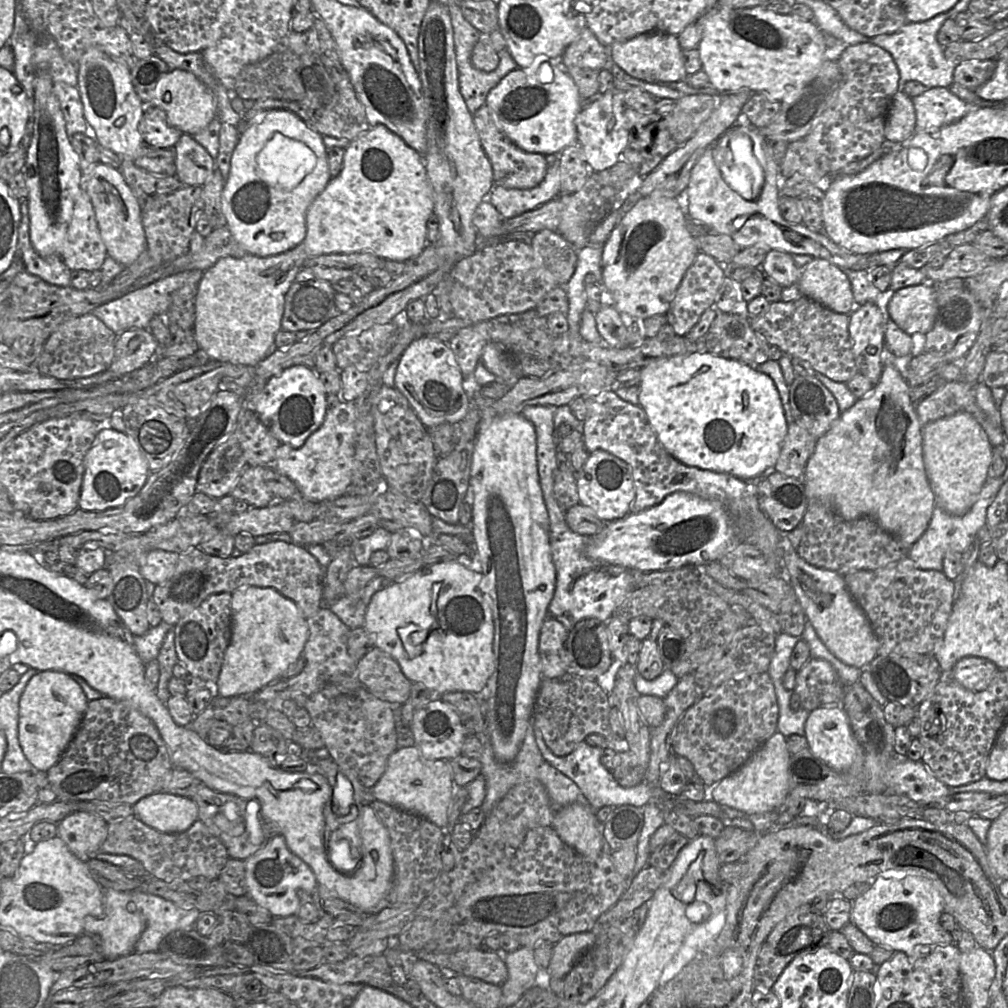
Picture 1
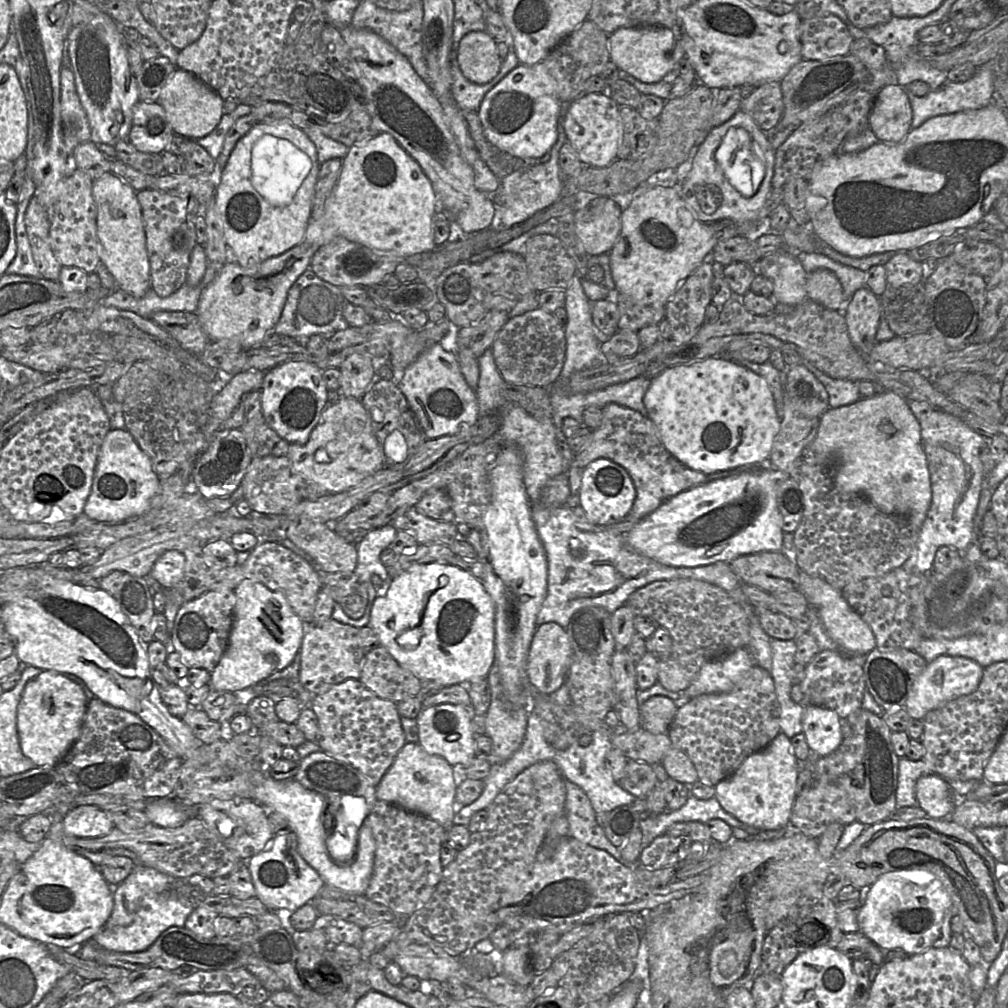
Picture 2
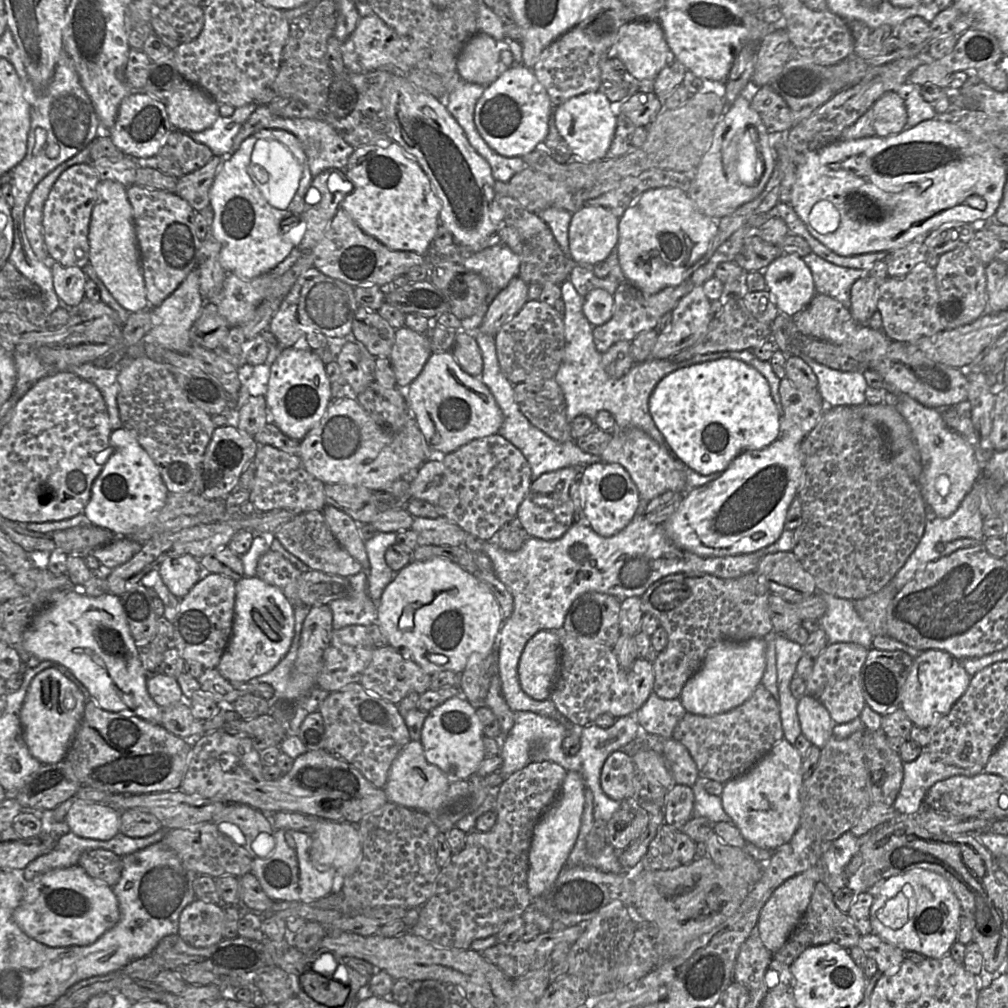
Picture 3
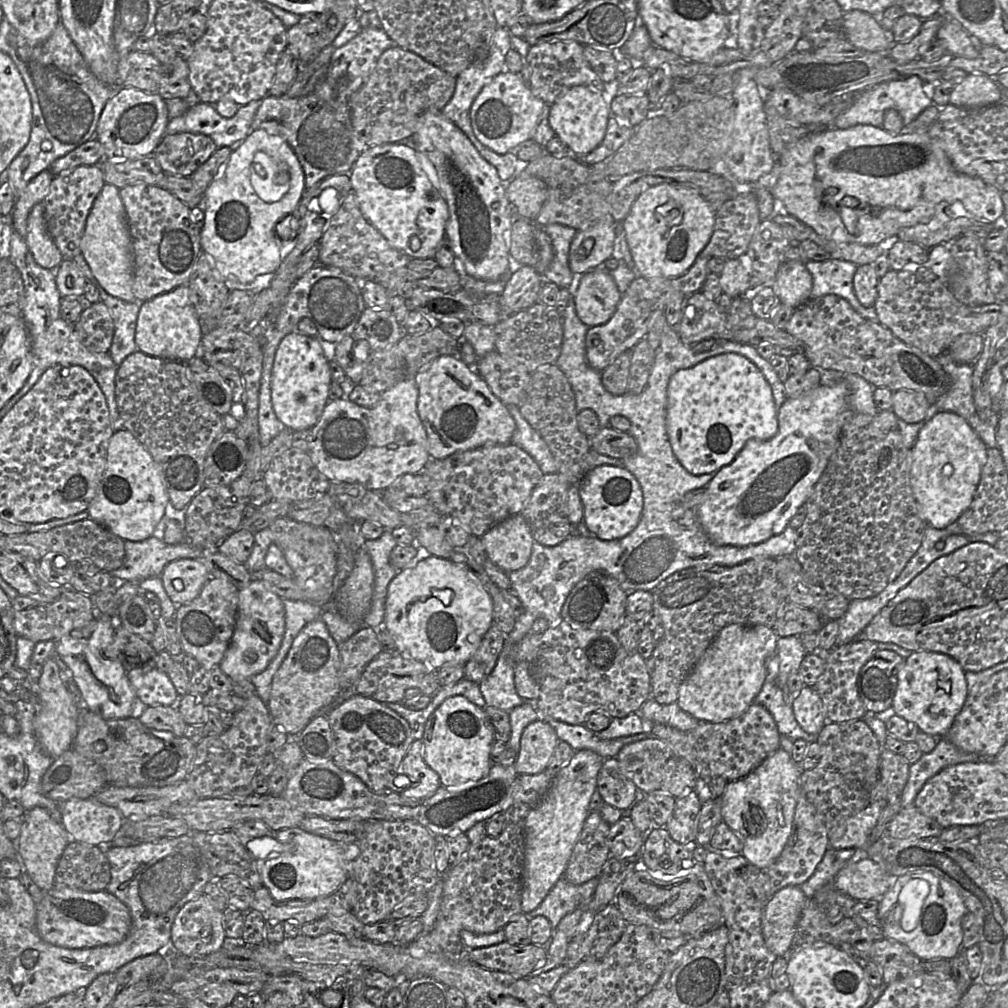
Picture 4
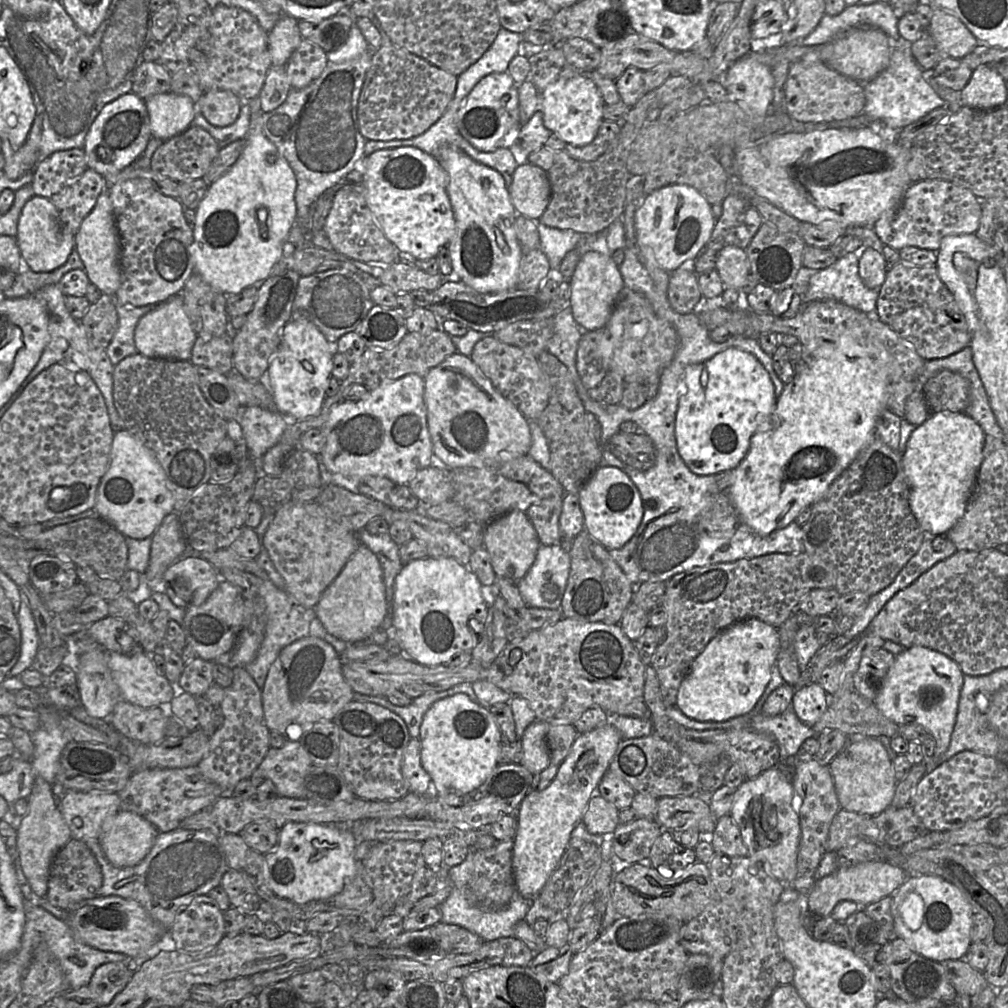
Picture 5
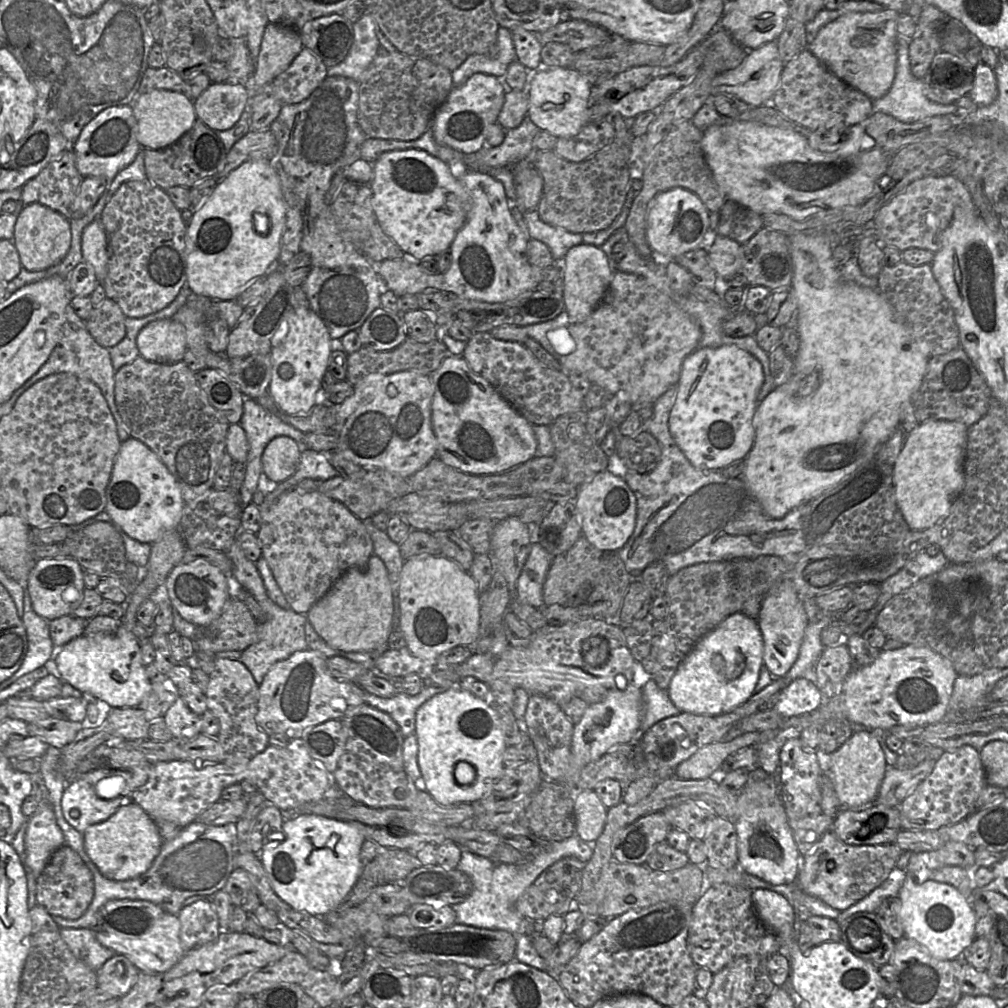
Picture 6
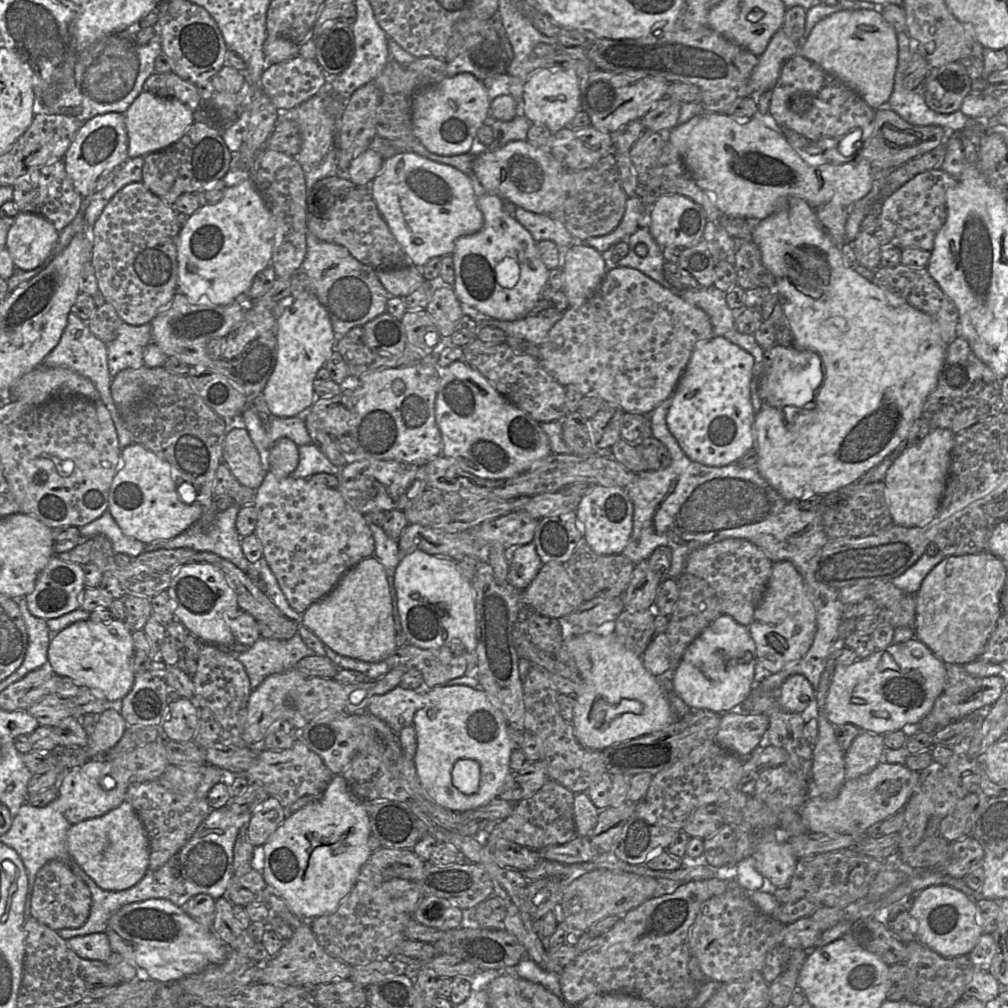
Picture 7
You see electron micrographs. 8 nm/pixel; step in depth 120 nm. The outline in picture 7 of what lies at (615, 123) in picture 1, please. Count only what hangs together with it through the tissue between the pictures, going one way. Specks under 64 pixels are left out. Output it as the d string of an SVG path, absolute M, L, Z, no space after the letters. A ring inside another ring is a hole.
M539 69L524 83L522 113L533 125L546 126L554 133L565 128L580 110L580 78L573 70Z

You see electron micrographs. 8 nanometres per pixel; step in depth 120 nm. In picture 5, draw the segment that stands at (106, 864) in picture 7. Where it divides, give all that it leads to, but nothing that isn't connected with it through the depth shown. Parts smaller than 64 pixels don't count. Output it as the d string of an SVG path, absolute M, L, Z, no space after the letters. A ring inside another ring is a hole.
M120 810L104 821L98 840L111 864L131 867L147 856L158 833L155 826L142 816Z

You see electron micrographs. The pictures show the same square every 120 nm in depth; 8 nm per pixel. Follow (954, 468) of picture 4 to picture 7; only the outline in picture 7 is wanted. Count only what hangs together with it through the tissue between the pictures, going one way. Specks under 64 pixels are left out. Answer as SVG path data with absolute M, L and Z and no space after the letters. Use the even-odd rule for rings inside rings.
M931 429L920 443L899 450L884 479L884 497L894 524L923 527L935 518L946 487L955 435L948 429Z

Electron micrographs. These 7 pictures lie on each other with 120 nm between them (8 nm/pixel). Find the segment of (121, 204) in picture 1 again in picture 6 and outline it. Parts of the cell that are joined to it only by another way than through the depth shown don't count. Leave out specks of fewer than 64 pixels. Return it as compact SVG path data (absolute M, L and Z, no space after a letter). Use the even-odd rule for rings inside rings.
M96 218L83 230L82 256L94 267L98 283L103 282L108 270L108 254L107 235L100 218Z

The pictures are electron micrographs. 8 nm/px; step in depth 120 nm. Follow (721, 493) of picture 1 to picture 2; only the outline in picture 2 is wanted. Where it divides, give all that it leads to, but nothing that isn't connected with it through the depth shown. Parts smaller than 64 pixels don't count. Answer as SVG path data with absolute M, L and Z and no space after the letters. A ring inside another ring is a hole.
M609 403L602 408L601 425L593 430L588 446L574 455L571 465L584 469L599 458L612 460L631 477L636 497L628 516L634 519L643 519L667 499L708 482L708 475L686 467L667 451L648 416L616 403Z

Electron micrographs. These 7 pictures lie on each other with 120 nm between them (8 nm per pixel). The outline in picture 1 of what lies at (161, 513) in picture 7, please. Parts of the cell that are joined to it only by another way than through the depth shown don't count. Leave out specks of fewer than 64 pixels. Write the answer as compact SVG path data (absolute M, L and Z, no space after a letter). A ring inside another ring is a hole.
M103 428L98 432L83 463L84 475L78 508L84 511L104 511L124 505L139 493L151 473L134 439L112 428Z

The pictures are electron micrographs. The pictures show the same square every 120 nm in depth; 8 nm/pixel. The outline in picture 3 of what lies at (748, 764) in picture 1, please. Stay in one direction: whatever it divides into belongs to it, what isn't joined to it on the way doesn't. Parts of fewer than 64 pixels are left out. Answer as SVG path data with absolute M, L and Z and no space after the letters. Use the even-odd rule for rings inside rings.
M782 738L748 771L724 783L723 809L747 842L775 850L795 834L801 816L802 761L794 745Z

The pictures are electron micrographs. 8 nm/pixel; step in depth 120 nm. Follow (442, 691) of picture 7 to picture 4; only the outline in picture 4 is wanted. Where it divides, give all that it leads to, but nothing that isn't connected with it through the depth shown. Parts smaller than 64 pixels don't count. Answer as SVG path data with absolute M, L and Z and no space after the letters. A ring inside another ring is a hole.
M462 695L445 699L425 723L422 756L440 778L442 787L460 788L484 778L491 768L490 750L495 741L484 708Z

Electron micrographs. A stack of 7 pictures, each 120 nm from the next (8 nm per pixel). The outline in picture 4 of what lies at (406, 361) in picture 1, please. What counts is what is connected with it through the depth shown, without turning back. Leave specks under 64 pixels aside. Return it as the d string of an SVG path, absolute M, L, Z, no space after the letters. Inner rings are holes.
M458 355L436 358L415 376L415 380L419 389L417 409L427 432L430 459L444 459L456 452L484 445L511 443L516 423L508 406L493 394L474 367L464 363Z

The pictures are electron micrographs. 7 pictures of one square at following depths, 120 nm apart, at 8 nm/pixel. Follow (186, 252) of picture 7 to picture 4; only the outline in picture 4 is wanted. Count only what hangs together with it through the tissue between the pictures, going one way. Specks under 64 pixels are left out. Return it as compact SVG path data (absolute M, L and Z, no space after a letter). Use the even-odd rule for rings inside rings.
M256 129L249 133L249 135L243 140L242 144L235 150L232 151L228 161L223 166L221 171L217 174L217 176L210 183L205 193L203 194L202 200L202 210L205 213L204 225L200 230L200 245L201 249L204 253L211 256L213 260L213 264L219 274L219 276L229 285L229 290L251 290L257 291L257 287L253 287L251 284L255 281L255 279L264 274L274 274L278 269L279 265L285 258L285 256L291 251L294 247L295 242L292 240L281 240L282 233L285 234L284 231L281 230L281 225L285 223L285 221L292 220L293 213L297 208L300 200L302 199L303 193L305 190L305 174L303 168L291 146L287 143L287 141L277 135L270 134L268 131L264 129ZM255 163L261 164L265 171L266 176L261 177L254 169Z

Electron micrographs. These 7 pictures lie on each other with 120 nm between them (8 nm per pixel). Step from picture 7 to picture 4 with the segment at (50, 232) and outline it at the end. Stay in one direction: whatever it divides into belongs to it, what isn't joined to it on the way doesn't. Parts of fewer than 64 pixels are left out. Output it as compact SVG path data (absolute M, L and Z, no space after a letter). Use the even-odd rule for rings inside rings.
M43 202L36 204L28 216L25 242L41 267L54 271L63 261L61 252L47 230Z

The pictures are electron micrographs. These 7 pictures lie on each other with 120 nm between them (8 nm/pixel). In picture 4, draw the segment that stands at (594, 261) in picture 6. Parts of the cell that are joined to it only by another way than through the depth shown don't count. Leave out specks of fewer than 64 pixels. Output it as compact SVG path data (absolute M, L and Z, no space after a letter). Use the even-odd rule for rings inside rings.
M602 267L589 270L580 279L574 295L576 313L580 320L588 327L605 324L614 314L622 293L610 274L610 271Z

